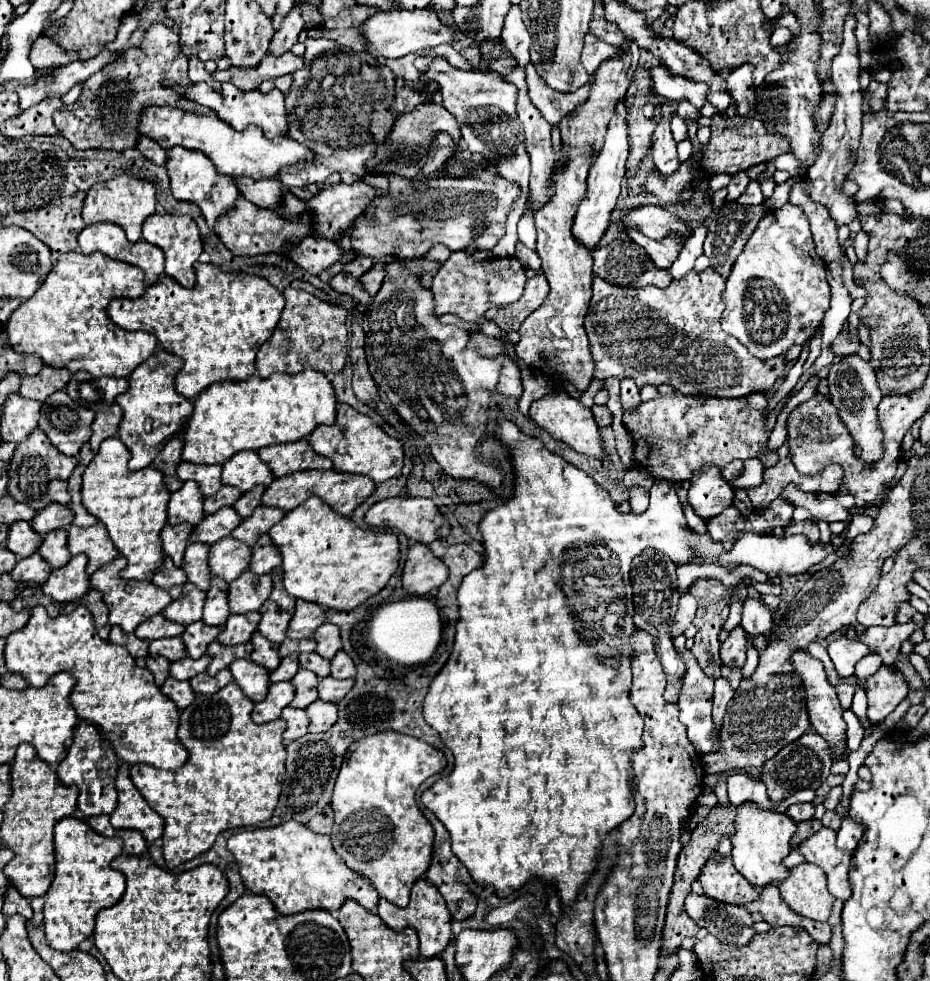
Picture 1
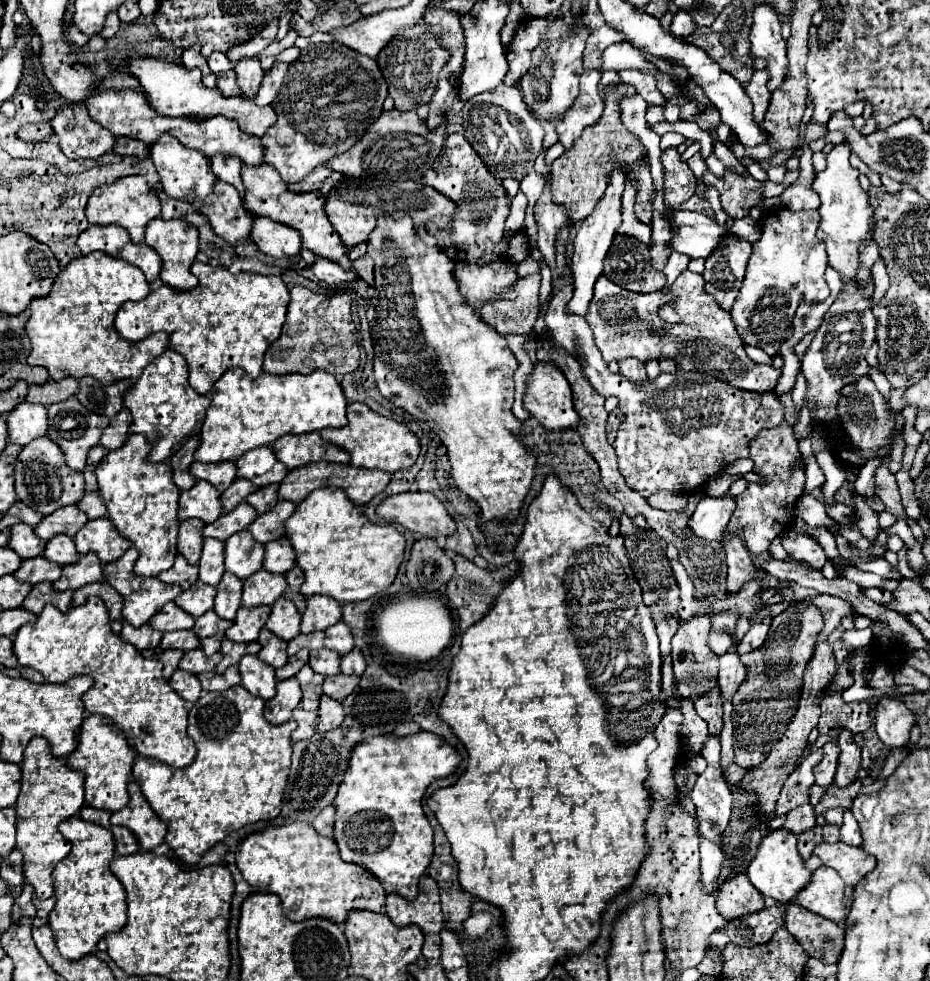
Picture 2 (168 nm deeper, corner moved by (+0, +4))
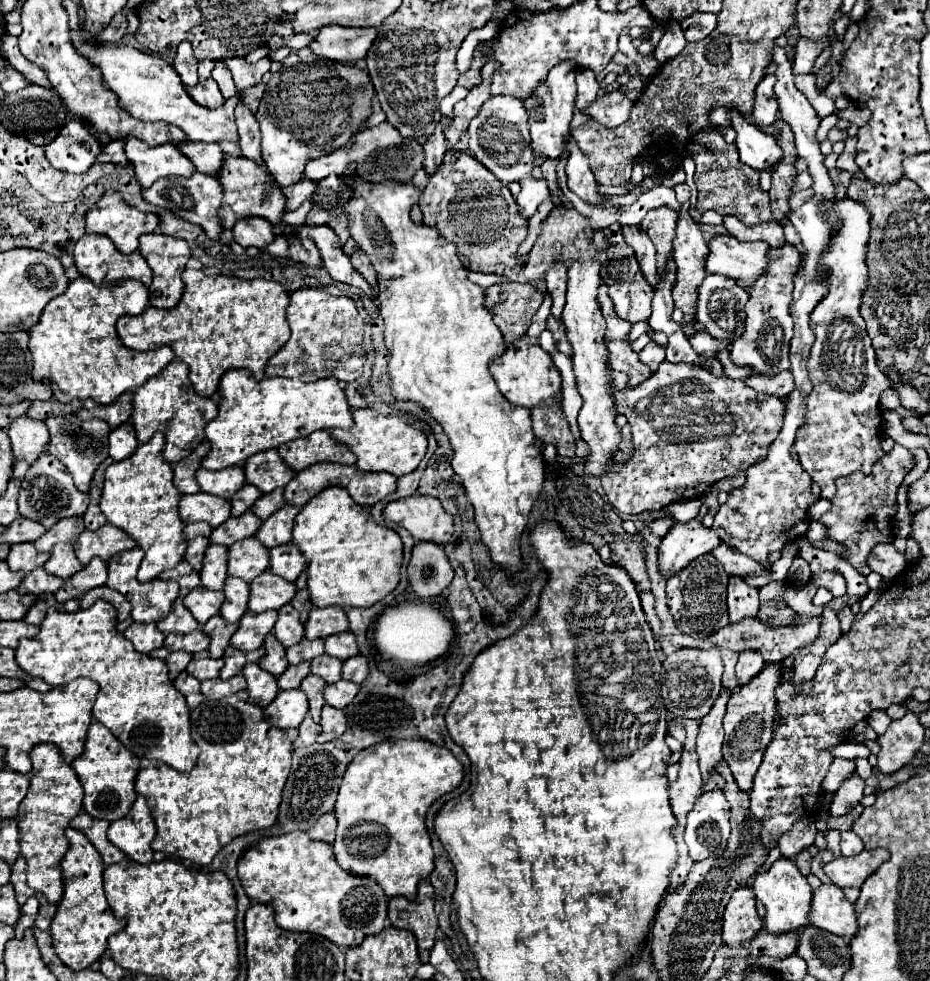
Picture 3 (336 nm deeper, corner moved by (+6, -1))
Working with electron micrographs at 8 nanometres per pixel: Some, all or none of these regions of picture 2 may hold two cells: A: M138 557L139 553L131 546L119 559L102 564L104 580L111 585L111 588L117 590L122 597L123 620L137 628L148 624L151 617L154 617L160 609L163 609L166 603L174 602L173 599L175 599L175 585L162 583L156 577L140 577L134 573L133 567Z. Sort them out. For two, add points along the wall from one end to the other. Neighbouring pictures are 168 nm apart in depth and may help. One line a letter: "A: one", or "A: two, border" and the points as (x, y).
A: one

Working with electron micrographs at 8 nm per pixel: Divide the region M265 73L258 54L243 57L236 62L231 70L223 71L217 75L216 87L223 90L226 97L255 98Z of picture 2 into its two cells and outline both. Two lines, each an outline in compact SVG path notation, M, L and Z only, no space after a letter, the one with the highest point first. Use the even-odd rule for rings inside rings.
M258 54L240 58L233 68L237 76L237 83L242 89L242 97L255 98L266 73L262 69Z
M234 68L229 71L223 71L217 75L217 88L223 90L226 97L229 96L242 96L242 89L237 83L237 76Z

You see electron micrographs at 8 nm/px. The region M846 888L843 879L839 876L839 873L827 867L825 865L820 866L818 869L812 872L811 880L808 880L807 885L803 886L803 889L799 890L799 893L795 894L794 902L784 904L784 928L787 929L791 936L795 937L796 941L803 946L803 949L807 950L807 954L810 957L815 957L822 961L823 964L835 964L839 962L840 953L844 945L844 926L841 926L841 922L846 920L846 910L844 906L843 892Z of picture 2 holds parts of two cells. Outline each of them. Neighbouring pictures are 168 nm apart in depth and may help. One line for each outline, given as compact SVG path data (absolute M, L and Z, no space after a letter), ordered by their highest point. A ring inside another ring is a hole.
M825 865L812 872L811 880L795 894L794 902L834 923L846 920L843 892L846 888L839 873Z
M789 902L783 906L784 928L795 937L796 941L799 941L803 949L807 950L807 954L821 960L823 964L838 963L844 945L844 926L841 926L840 922L834 923L816 915L795 902Z

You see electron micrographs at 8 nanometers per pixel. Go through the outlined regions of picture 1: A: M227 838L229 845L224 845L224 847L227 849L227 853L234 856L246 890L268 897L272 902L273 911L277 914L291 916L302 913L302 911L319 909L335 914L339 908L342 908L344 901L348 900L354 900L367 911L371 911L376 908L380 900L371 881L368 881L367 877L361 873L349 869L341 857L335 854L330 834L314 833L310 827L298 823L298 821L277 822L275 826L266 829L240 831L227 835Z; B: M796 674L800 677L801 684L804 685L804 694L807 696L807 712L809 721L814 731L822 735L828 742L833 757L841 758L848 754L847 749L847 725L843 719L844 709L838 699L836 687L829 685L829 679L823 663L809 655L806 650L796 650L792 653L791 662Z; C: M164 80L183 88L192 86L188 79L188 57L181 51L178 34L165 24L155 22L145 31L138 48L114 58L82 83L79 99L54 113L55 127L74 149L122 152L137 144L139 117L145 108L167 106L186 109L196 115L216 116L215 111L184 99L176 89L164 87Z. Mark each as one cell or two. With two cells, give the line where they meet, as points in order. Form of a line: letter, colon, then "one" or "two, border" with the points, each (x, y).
A: one
B: one
C: one

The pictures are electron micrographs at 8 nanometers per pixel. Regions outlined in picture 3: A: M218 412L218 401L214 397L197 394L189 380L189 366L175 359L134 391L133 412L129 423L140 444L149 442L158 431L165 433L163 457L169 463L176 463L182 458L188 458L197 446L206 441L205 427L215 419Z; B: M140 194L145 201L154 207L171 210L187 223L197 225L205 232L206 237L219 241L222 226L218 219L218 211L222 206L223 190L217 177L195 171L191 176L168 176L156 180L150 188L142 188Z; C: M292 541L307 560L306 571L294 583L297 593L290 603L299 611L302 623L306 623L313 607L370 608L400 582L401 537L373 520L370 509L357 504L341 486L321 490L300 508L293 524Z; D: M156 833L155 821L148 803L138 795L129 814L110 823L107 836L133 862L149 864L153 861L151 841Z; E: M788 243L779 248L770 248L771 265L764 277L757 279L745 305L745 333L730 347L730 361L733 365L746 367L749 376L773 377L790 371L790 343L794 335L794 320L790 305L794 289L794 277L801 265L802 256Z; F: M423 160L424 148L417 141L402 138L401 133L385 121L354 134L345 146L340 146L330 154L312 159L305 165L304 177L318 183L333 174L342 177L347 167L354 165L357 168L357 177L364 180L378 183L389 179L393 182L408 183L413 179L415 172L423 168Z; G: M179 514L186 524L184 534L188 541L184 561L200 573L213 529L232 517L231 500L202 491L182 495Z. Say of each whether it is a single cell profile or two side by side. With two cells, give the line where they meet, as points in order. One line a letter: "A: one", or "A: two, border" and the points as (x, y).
A: one
B: one
C: two, border (306, 571), (306, 586), (310, 602), (314, 606)
D: one
E: one
F: one
G: two, border (186, 524), (206, 521), (213, 528)

